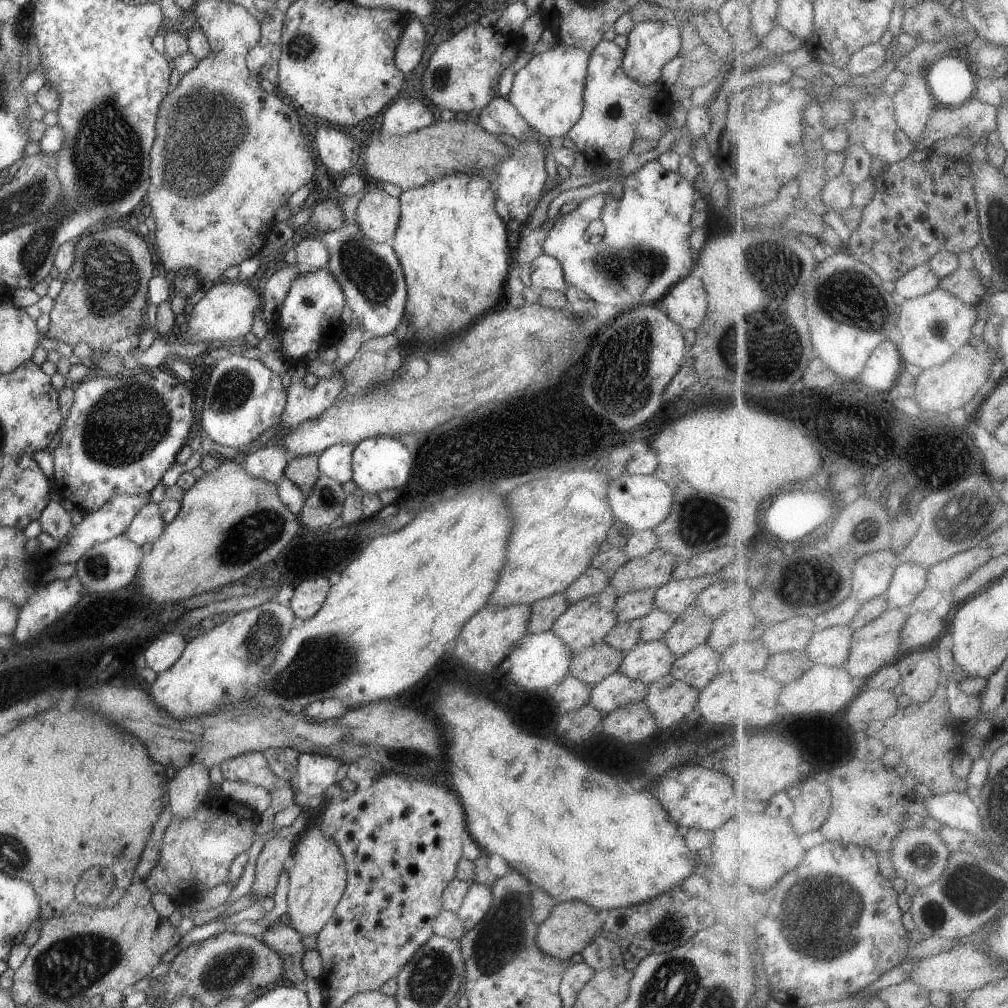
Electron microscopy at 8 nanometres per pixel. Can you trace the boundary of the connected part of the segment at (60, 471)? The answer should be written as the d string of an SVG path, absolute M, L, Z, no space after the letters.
M156 367L151 369L141 369L136 376L130 378L93 378L88 382L75 384L73 391L75 392L75 401L70 410L70 415L61 426L62 439L57 448L53 450L54 455L54 474L52 481L55 490L61 494L66 500L71 500L77 509L82 512L97 511L103 504L106 504L113 496L116 495L137 495L150 493L151 490L160 484L162 475L172 467L176 460L178 451L188 444L188 436L190 436L190 427L194 424L194 412L192 412L192 394L184 385L183 381L176 379L174 374L164 367Z

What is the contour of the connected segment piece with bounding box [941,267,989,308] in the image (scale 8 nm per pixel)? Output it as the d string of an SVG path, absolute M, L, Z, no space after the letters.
M963 267L956 274L941 280L941 287L947 289L948 292L952 292L954 296L958 296L966 304L976 308L986 298L989 290L984 286L980 273L974 268L968 270L968 268Z

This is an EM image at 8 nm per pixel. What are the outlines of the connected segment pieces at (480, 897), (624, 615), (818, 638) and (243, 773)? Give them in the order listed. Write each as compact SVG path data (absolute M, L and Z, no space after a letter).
M482 883L470 884L464 897L462 906L458 909L458 916L464 923L465 930L474 928L486 916L493 903L491 887Z
M646 589L641 591L630 591L618 596L615 611L618 622L636 624L637 621L650 614L654 606L655 591Z
M850 624L818 630L808 652L814 658L814 662L844 666L851 659L854 639L854 628Z
M261 752L246 753L233 759L226 759L221 761L219 766L224 779L264 787L268 792L275 790L279 780Z

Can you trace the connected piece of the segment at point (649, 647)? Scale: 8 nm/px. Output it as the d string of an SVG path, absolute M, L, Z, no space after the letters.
M664 641L641 642L624 654L618 671L634 680L651 684L670 676L677 657Z

